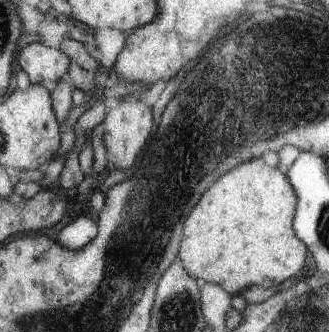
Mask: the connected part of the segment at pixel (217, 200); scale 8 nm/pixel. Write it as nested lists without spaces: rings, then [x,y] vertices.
[[[261,157],[242,162],[241,164],[238,164],[236,168],[229,169],[228,172],[218,177],[216,181],[213,181],[213,183],[205,189],[200,199],[197,200],[197,203],[193,205],[192,211],[185,219],[183,235],[180,241],[180,251],[178,251],[176,259],[181,261],[184,269],[186,269],[195,280],[202,280],[204,283],[210,282],[218,284],[231,296],[240,294],[251,285],[258,285],[258,287],[264,287],[264,289],[266,289],[267,287],[274,287],[274,285],[276,286],[279,283],[282,283],[284,279],[292,280],[292,275],[296,275],[296,273],[300,271],[300,267],[304,265],[304,259],[306,259],[305,243],[294,235],[293,230],[295,203],[296,196],[288,178],[282,174],[276,166],[270,167],[266,165]]]

